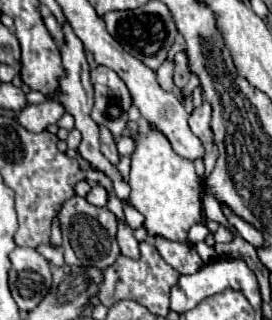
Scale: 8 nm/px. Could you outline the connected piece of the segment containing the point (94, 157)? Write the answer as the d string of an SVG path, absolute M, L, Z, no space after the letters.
M69 22L61 24L61 32L63 32L63 44L61 44L61 58L63 58L63 70L65 70L65 76L59 78L59 92L57 92L57 100L65 106L65 110L75 118L75 128L81 132L81 144L77 148L77 152L91 162L93 168L105 172L113 186L115 186L115 194L121 202L127 202L129 198L129 184L121 178L121 174L117 174L115 166L101 154L99 150L99 134L97 134L97 124L93 122L91 118L91 108L93 108L93 86L89 82L89 66L87 66L87 60L85 60L85 50L83 50L83 42L75 36L73 28Z

